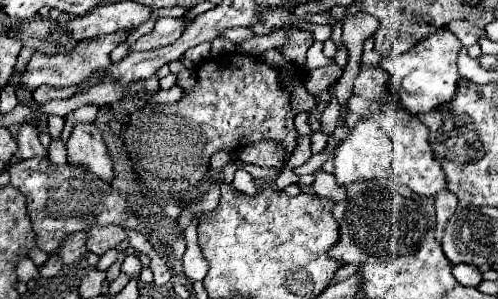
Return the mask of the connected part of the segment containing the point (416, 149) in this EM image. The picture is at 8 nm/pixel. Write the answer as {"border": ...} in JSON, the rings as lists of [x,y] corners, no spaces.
{"border":[[[397,98],[389,102],[379,102],[381,110],[377,114],[363,116],[355,128],[351,128],[349,136],[339,142],[335,150],[335,172],[337,184],[345,186],[355,180],[369,178],[401,178],[403,186],[409,186],[419,196],[435,196],[445,188],[445,172],[433,158],[433,150],[429,146],[429,130],[425,124],[411,116],[409,112],[397,106]]]}

